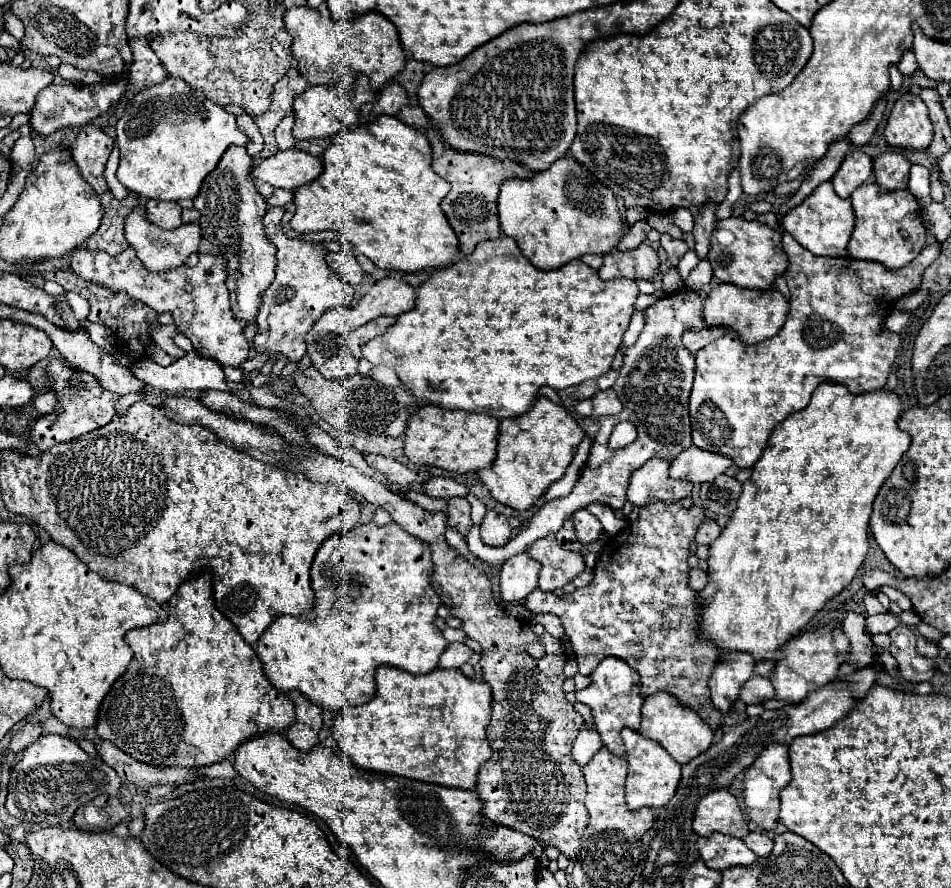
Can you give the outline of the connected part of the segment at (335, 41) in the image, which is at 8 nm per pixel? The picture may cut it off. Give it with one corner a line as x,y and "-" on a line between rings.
291,7
283,15
283,23
293,37
291,51
297,67
309,85
339,85
341,89
349,89
357,73
365,73
379,91
381,85
405,67
407,57
395,25
375,11
363,13
353,21
335,21
333,17
323,17
313,7

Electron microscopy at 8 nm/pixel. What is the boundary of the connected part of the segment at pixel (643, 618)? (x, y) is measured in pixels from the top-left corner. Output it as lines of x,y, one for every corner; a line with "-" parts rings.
657,501
655,505
645,505
643,509
639,509
637,521
631,521
623,531
619,531
605,543
595,565
595,577
587,587
577,589
563,599
555,597
553,593
543,593
535,589
531,597
523,599
523,605
533,613
553,613
561,619
563,629
573,643
579,673
589,675
603,657
615,655
627,661
641,675
643,697
649,697
657,691
669,691
677,695
683,705
693,707
701,715
701,719
715,731
721,725
723,713
715,709
709,699
707,679
711,675
711,667
719,649
713,647
713,641
701,637
699,625
703,605
697,605
697,593
689,587
687,565
689,545
695,537
695,527
703,521
703,517
705,513
697,505
693,505
691,509
685,509
679,503
667,505
663,501

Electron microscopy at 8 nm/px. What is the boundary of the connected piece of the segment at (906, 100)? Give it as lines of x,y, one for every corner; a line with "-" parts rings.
903,93
887,119
885,141
893,147
927,149
933,137
927,105
919,95

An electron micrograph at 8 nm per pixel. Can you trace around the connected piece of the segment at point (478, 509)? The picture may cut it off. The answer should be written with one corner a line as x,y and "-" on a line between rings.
472,493
467,495
471,505
471,520
473,524
480,526
487,511
485,505

